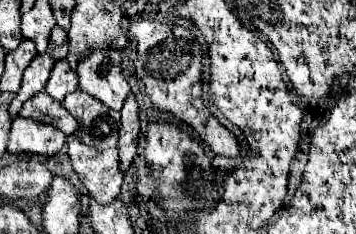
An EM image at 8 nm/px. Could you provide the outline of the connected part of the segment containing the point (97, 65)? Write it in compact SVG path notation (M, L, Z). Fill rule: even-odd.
M94 50L78 64L80 90L100 100L112 110L120 110L130 94L130 86L122 76L120 50Z

